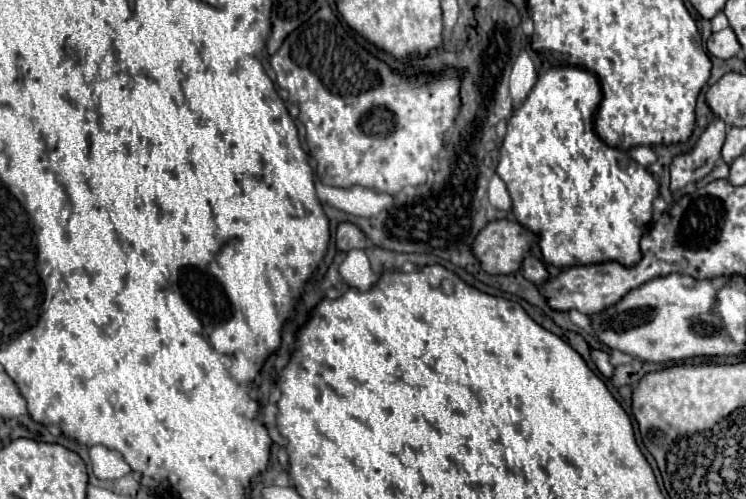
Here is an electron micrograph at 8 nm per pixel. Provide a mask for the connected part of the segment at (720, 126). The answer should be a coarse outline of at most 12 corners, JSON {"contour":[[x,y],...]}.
{"contour":[[715,118],[671,162],[671,190],[707,176],[727,134]]}

